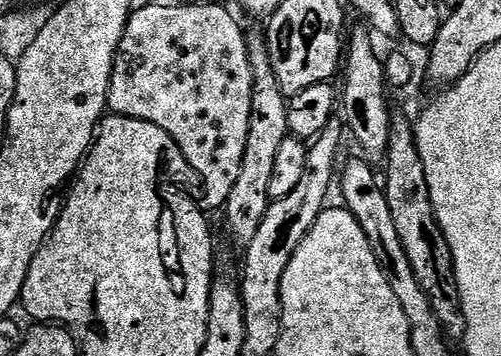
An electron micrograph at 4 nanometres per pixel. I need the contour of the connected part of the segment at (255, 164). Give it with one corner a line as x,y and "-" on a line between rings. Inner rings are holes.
262,30
247,35
247,52
249,65
253,69
253,105
249,109
249,141
245,141
245,157
241,161
241,174
233,184
233,193
229,193
225,204
227,227
239,245
253,241
265,213
273,201
269,193
269,180
273,177
273,168
277,161
277,152
281,141
289,138
287,130
288,96
283,94
273,71
273,61
267,48
267,36

